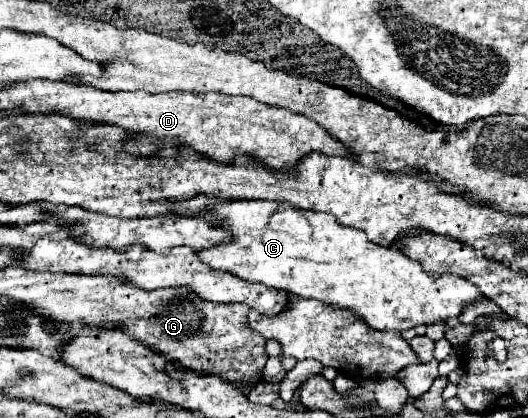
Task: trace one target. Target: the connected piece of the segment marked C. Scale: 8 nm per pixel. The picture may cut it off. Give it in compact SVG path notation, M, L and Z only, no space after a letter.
M202 195L172 203L172 209L178 215L210 221L232 231L232 243L198 251L210 267L304 299L352 307L358 317L378 331L404 331L458 317L464 305L482 297L470 281L456 275L434 279L396 247L380 247L368 241L362 231L342 227L330 213L306 211L280 201L210 203Z

